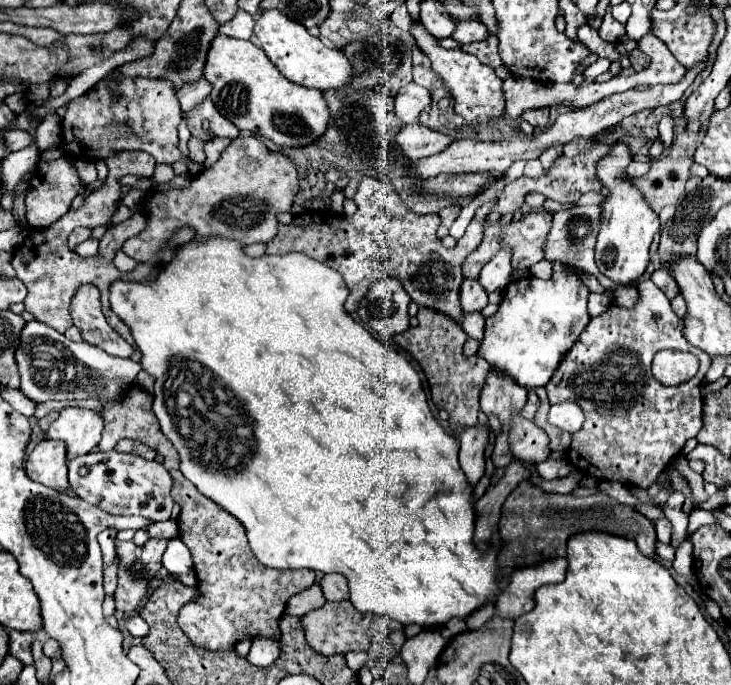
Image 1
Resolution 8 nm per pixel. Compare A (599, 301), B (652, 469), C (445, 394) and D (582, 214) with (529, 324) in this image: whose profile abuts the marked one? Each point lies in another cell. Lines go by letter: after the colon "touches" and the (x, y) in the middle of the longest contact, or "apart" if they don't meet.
A: touches (587, 305)
B: touches (567, 351)
C: touches (485, 361)
D: touches (560, 263)

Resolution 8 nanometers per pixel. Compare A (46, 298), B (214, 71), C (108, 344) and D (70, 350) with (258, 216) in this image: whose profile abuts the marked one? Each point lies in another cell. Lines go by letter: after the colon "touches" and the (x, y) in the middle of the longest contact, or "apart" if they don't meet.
A: touches (139, 231)
B: touches (259, 137)
C: apart
D: apart

